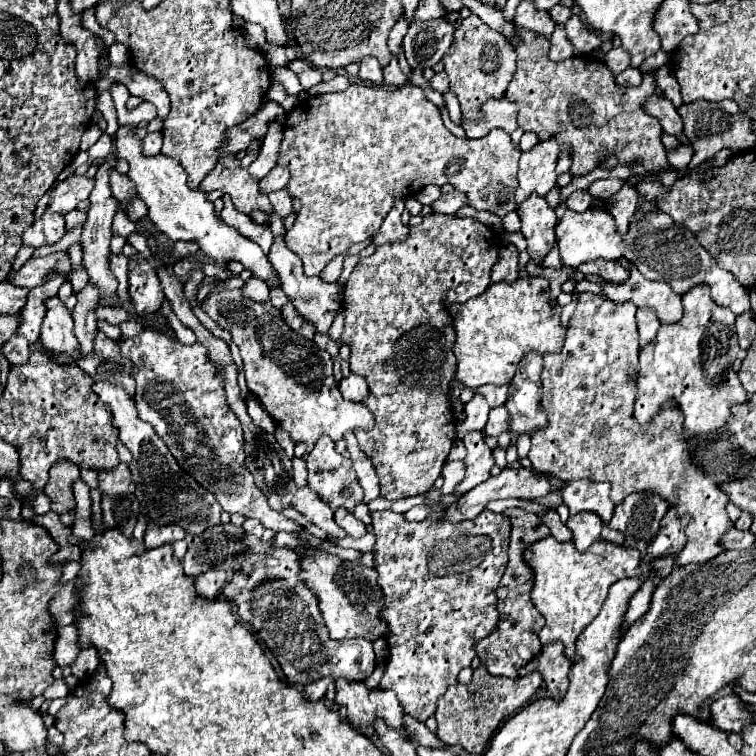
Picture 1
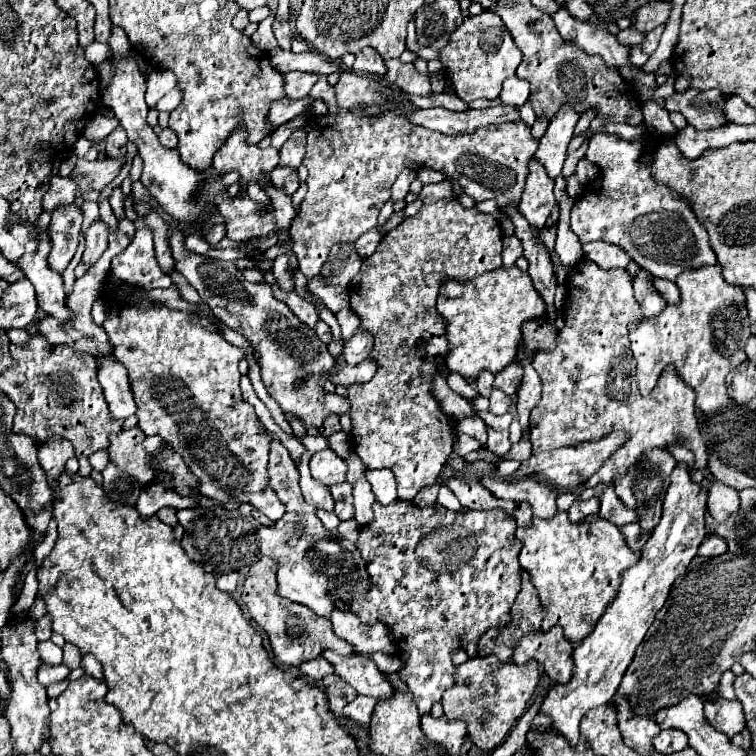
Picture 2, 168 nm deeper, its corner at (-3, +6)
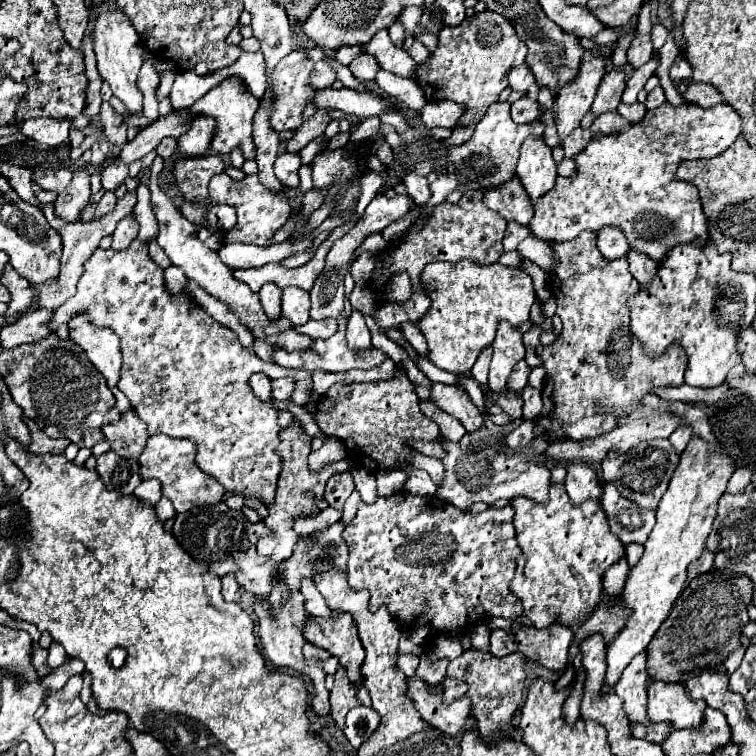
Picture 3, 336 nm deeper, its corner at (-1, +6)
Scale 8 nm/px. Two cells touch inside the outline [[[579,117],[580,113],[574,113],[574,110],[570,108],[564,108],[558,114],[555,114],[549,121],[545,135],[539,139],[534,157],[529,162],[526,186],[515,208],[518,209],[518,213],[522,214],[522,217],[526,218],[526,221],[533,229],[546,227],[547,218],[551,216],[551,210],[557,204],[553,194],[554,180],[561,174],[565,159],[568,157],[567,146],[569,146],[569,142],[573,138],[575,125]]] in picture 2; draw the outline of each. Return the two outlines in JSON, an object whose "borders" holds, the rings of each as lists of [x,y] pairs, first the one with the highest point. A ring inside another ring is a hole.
{"borders":[[[[564,108],[549,121],[545,135],[539,139],[534,158],[543,165],[549,178],[555,180],[563,169],[567,146],[573,138],[580,113]]],[[[533,157],[529,162],[529,174],[523,195],[515,207],[533,229],[546,227],[547,218],[557,204],[553,186],[554,180],[549,178],[543,165]]]]}

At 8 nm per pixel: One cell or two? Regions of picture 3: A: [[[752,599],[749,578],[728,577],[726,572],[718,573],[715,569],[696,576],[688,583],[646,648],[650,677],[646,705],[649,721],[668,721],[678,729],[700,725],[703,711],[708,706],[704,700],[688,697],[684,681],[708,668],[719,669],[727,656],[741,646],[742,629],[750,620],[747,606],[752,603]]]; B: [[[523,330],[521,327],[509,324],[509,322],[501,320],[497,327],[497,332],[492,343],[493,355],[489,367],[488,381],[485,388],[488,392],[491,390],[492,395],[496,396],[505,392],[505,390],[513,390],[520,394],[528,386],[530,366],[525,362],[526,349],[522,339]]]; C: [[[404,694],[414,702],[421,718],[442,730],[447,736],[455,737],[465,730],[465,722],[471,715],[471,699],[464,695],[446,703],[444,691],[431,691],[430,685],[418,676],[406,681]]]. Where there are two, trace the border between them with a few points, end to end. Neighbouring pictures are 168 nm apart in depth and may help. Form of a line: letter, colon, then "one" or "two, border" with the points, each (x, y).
A: two, border (650, 679), (658, 678), (663, 681), (679, 681), (683, 683)
B: two, border (523, 359), (520, 359), (512, 368), (506, 381), (508, 388)
C: one

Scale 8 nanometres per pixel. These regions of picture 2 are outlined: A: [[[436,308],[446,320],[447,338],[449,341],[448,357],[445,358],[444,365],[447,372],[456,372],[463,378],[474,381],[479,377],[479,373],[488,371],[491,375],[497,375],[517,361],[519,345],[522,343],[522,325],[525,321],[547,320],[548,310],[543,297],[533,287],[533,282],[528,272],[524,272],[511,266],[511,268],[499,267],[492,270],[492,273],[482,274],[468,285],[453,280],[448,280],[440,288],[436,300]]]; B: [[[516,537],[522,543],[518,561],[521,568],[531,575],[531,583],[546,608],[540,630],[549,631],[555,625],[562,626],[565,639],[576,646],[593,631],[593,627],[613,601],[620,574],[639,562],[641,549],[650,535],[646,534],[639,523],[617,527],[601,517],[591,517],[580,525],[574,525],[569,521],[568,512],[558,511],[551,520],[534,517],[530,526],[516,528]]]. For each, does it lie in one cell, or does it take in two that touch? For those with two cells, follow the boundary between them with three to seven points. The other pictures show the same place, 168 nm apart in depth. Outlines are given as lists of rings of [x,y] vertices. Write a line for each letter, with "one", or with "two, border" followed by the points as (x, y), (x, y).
A: one
B: two, border (620, 527), (619, 529), (626, 543), (635, 552), (639, 553)

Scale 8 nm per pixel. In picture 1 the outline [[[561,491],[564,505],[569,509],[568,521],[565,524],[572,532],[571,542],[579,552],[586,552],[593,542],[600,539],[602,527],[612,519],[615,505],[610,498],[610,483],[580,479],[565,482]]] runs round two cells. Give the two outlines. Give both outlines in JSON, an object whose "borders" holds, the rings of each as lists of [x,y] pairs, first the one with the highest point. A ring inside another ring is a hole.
{"borders":[[[[580,479],[570,482],[565,482],[562,486],[562,496],[564,505],[569,509],[569,515],[578,514],[583,511],[590,511],[598,514],[604,525],[610,523],[612,519],[615,505],[611,500],[611,487],[610,483],[594,482],[591,480]]],[[[590,511],[569,515],[565,524],[572,532],[571,542],[579,552],[586,552],[593,542],[600,539],[601,530],[604,527],[600,516]]]]}

